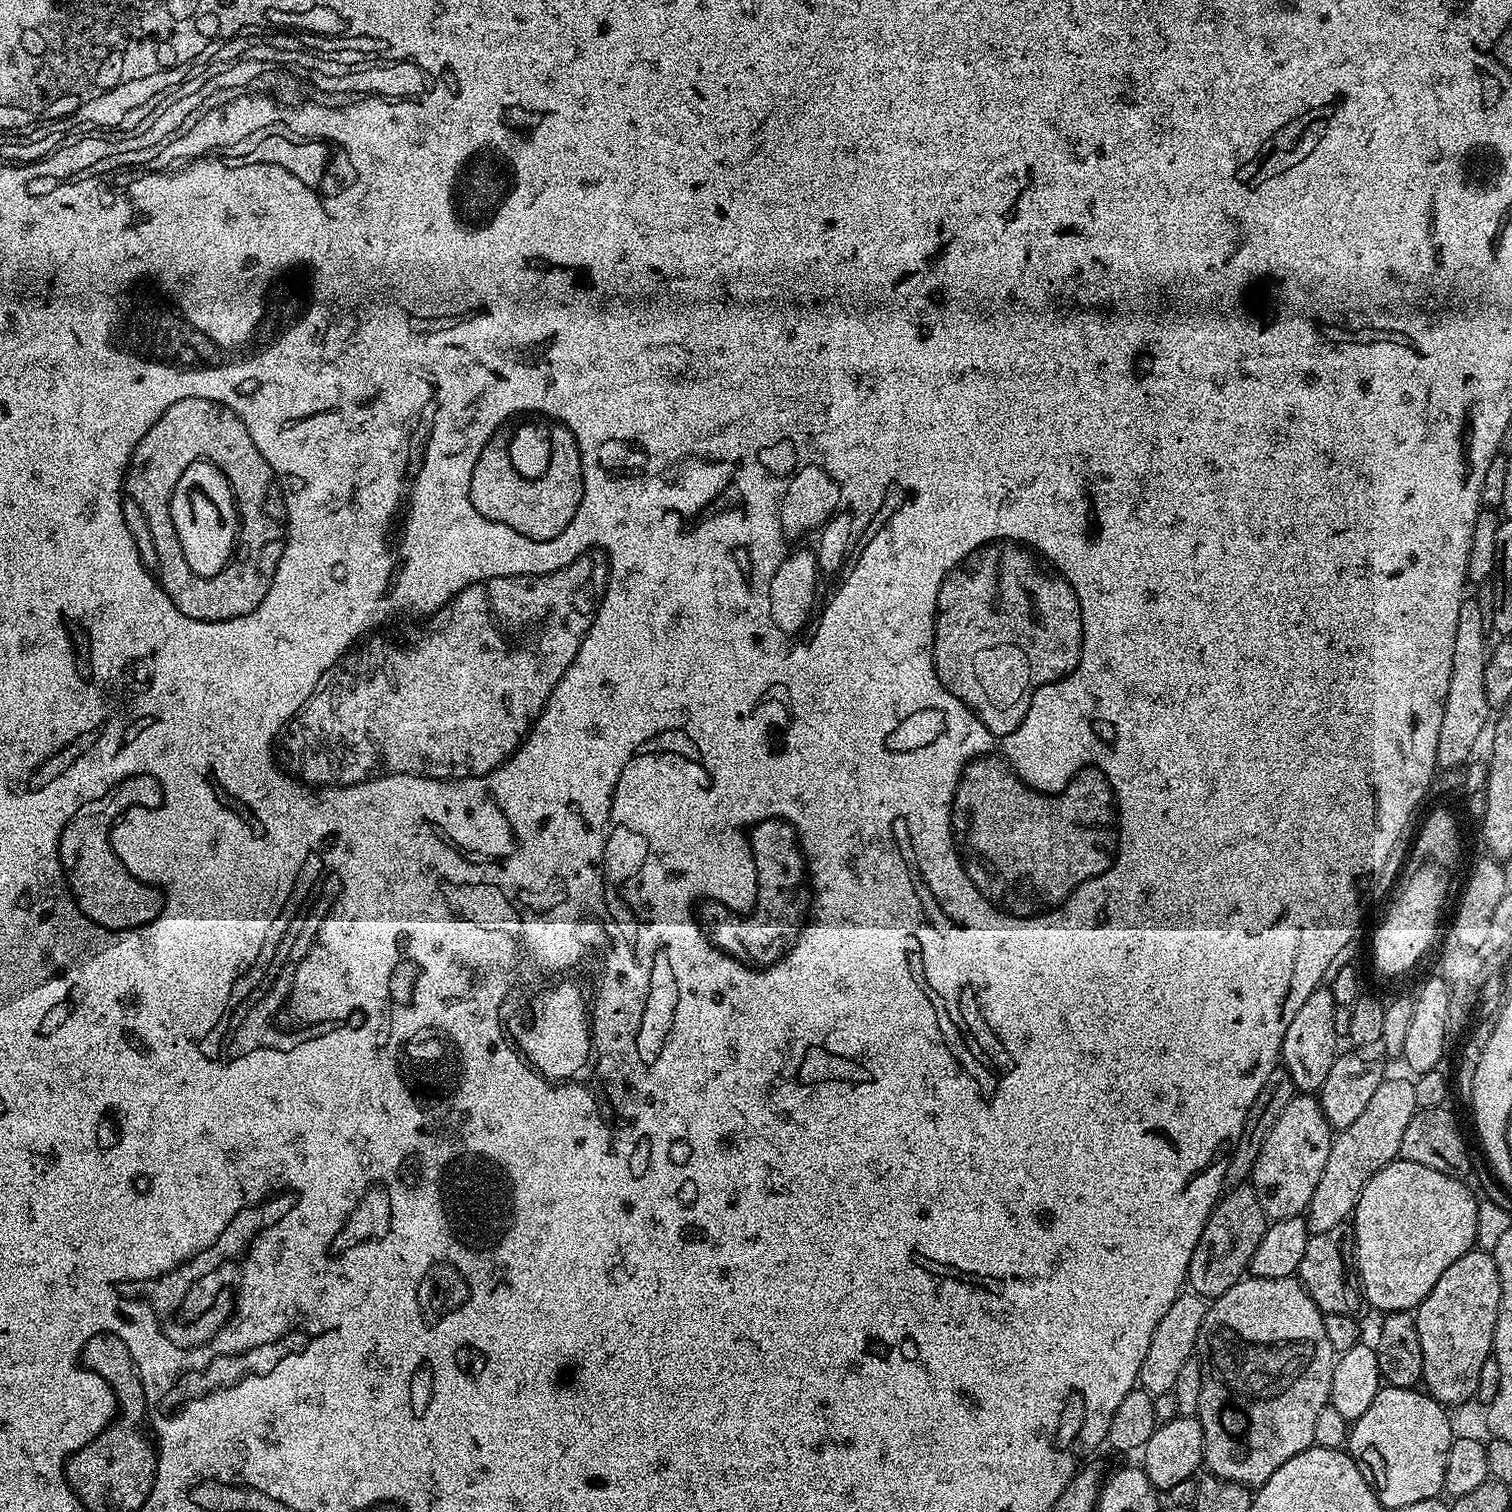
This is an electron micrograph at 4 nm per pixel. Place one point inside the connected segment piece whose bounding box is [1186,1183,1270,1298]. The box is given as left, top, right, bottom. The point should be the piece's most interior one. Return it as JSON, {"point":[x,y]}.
{"point":[1223,1256]}

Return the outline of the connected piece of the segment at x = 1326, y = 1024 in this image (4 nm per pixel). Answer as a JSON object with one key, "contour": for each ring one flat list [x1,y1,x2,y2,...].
{"contour":[[1318,987,1310,994,1310,998,1306,998,1306,1002,1302,1002,1290,1026,1286,1026,1286,1038,1280,1047,1280,1060,1283,1067,1287,1068,1291,1074,1297,1089,1303,1093,1319,1091,1326,1075,1330,1072,1330,1066,1334,1066,1336,1061,1338,1055,1338,1049,1336,1049,1338,1036,1334,1032,1336,1008,1337,1004,1332,997,1331,987]]}

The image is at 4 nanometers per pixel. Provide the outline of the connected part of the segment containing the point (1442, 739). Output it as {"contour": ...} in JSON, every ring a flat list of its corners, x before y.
{"contour":[[1465,598,1460,603,1458,626,1454,630,1454,658,1450,666,1450,686,1444,703,1442,730,1438,730,1437,765,1455,764,1457,760,1462,760,1480,731,1488,703,1484,694,1484,670,1490,651,1487,635,1485,609,1484,612,1480,609,1478,601]]}

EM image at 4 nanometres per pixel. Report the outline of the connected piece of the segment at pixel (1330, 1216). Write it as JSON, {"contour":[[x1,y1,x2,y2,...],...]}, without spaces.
{"contour":[[1411,1079,1380,1080,1378,1090,1374,1090,1366,1110,1362,1110,1362,1114,1358,1114,1357,1120,1350,1122,1350,1126,1335,1133,1330,1158,1326,1158,1326,1170,1322,1170,1322,1178,1318,1178,1318,1186,1314,1186,1314,1194,1306,1209,1309,1233,1341,1227,1344,1219,1347,1216,1349,1219,1355,1213,1356,1203,1366,1182,1370,1182,1374,1173,1385,1168,1391,1160,1399,1157,1402,1134,1406,1134,1406,1126,1410,1126,1410,1118,1414,1118,1416,1111]]}

